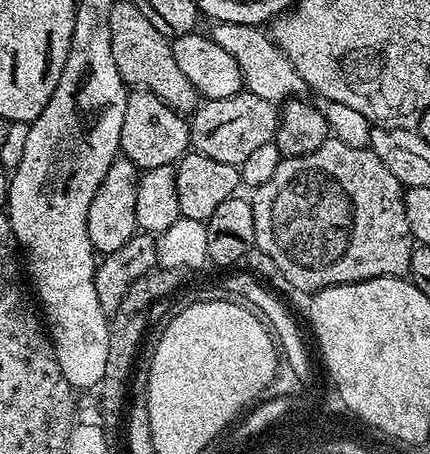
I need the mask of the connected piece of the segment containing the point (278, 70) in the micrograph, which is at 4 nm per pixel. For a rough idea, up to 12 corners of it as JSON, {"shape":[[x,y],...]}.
{"shape":[[220,22],[209,36],[237,60],[248,93],[306,93],[260,27]]}

